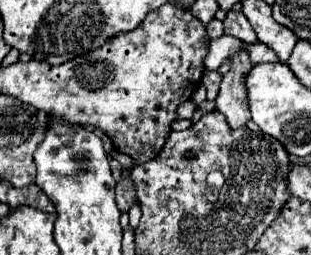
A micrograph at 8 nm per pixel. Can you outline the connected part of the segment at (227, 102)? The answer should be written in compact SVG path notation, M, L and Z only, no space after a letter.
M245 49L233 53L229 59L231 59L231 69L223 75L215 105L217 111L221 111L227 117L227 123L233 129L237 129L251 119L247 91L245 91L245 75L253 69L253 63Z

